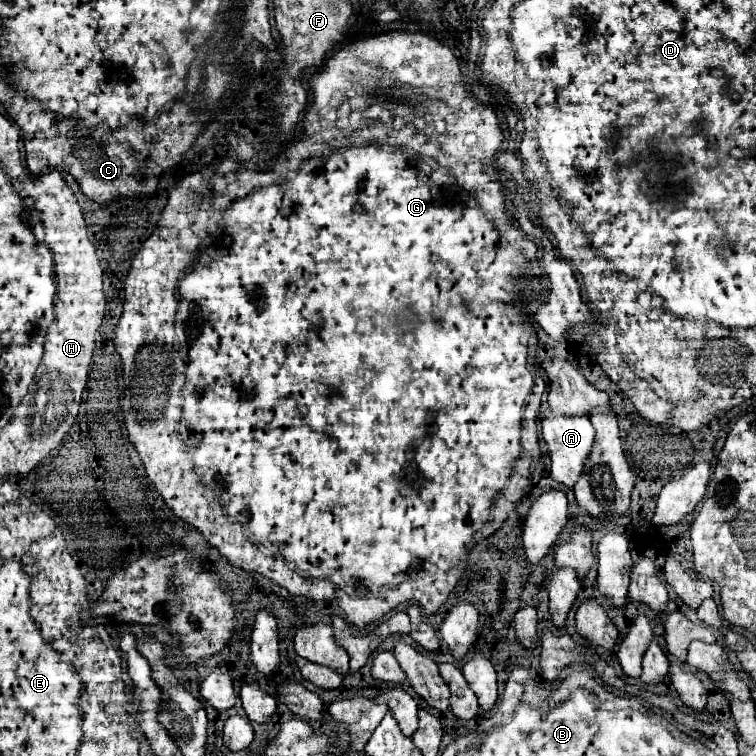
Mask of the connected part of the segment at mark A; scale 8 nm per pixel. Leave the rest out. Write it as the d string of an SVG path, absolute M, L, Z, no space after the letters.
M546 411L546 419L542 419L542 435L550 447L550 459L552 459L550 477L568 489L574 489L576 481L580 479L580 473L584 471L584 461L588 459L588 453L592 451L592 445L594 445L596 433L594 433L590 419L588 417L564 417L564 415Z

